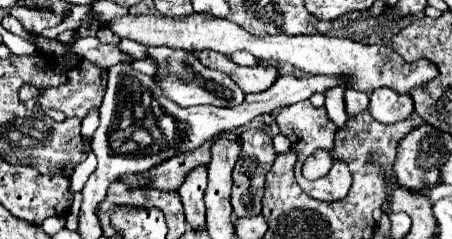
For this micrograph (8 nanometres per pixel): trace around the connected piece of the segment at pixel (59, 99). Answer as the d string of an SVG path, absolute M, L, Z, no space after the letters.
M84 60L80 66L70 70L70 78L66 84L58 86L58 88L34 88L34 86L24 85L20 89L19 98L21 102L26 103L31 97L41 94L40 104L42 108L52 108L52 110L60 110L66 116L76 116L76 118L86 118L90 114L90 110L98 110L102 104L102 98L106 94L106 80L108 80L108 72L88 60Z

